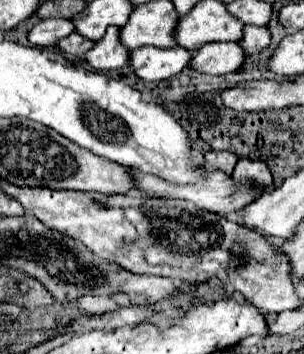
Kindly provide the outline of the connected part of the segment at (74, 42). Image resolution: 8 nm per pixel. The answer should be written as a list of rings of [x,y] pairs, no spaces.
[[[71,33],[71,35],[67,35],[65,39],[61,39],[57,45],[59,45],[59,49],[61,49],[63,53],[71,53],[71,55],[83,57],[83,55],[93,47],[93,41],[81,37],[79,33]]]

